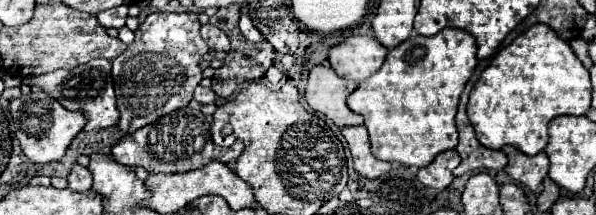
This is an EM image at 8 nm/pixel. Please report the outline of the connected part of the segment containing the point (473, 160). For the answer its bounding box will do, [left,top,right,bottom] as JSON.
[454,94,508,176]

